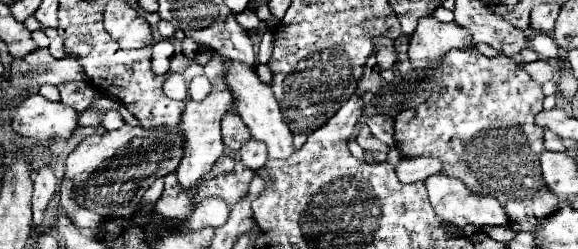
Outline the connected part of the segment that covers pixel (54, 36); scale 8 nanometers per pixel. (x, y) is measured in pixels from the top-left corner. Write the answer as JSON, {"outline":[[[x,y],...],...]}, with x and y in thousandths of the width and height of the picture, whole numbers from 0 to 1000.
{"outline":[[[73,112],[73,129],[87,153],[87,217],[93,233],[107,233],[111,225],[111,185],[107,185],[107,153],[100,145],[100,129],[93,112]]]}

